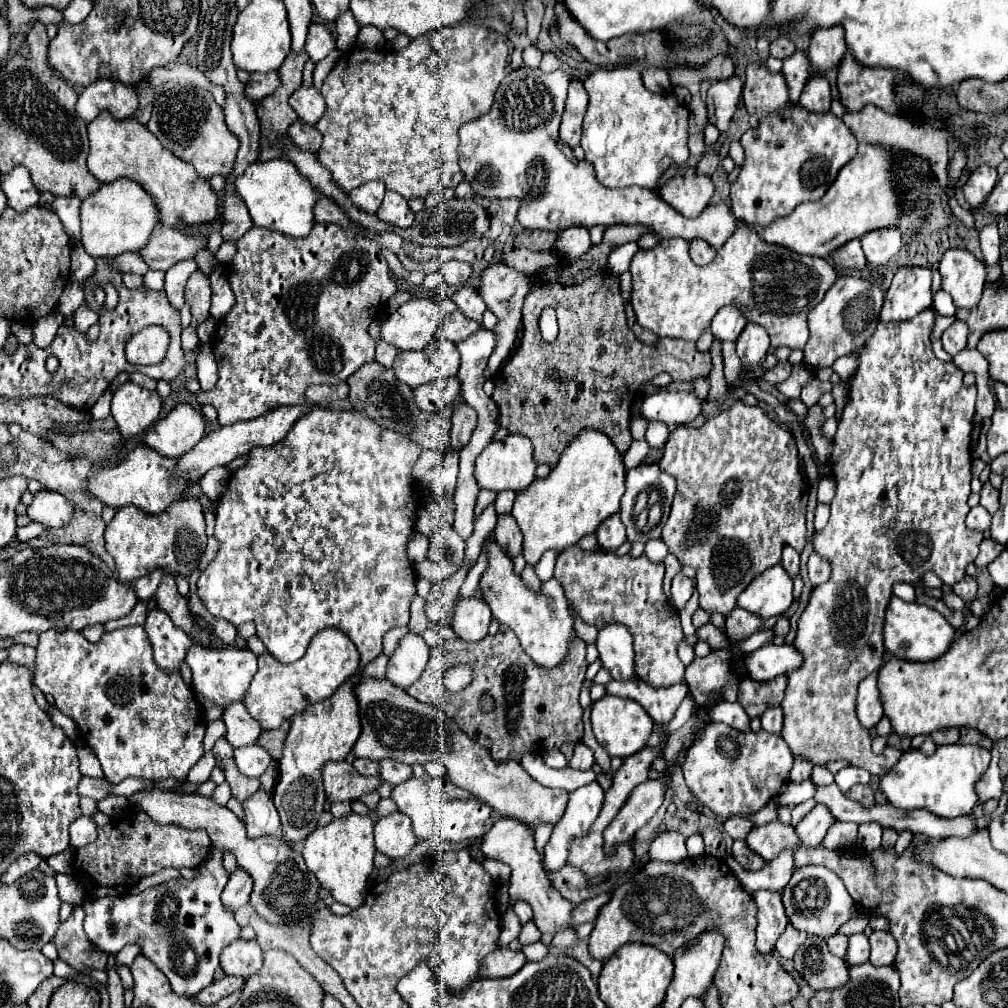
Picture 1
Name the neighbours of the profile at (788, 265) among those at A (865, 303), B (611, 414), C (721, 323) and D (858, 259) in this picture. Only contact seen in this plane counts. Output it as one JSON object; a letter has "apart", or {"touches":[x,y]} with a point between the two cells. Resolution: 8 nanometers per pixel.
{"A":{"touches":[813,307]},"B":{"touches":[678,338]},"C":{"touches":[733,306]},"D":{"touches":[834,266]}}

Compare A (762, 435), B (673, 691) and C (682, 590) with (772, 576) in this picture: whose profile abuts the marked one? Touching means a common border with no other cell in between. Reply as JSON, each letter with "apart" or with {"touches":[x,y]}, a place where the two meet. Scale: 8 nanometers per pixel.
{"A":{"touches":[753,578]},"B":"apart","C":"apart"}

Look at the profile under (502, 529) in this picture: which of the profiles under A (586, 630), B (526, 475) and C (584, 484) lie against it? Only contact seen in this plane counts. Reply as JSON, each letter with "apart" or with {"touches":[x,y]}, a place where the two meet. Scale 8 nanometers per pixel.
{"A":"apart","B":"apart","C":{"touches":[520,529]}}

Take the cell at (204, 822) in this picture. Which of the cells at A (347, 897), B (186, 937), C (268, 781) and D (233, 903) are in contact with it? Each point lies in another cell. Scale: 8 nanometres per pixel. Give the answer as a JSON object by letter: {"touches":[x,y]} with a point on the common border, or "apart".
{"A":{"touches":[311,870]},"B":{"touches":[217,847]},"C":"apart","D":{"touches":[251,878]}}

